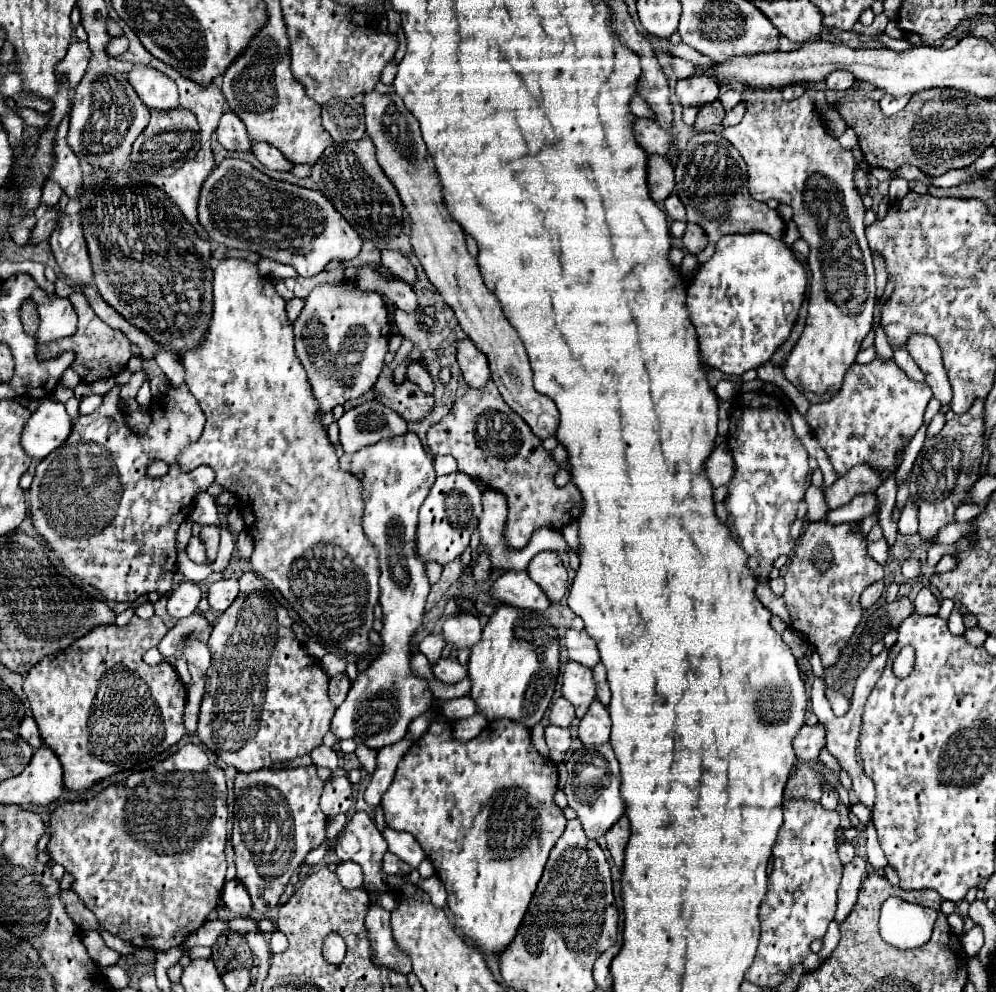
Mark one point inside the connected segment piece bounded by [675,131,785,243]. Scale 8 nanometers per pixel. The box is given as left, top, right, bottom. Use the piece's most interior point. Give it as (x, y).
(710, 177)

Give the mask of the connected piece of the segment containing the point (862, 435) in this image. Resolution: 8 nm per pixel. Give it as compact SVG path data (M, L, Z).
M877 357L867 365L853 363L847 371L843 391L839 391L829 403L811 405L807 423L837 475L845 475L851 467L867 463L881 475L885 473L887 479L897 469L899 453L921 427L931 397L933 393L927 383L909 379L893 359L887 361Z

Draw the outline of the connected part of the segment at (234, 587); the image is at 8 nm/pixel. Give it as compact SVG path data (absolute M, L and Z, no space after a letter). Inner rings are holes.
M219 579L209 587L207 599L209 599L209 605L213 611L223 613L235 601L237 593L239 593L237 579Z

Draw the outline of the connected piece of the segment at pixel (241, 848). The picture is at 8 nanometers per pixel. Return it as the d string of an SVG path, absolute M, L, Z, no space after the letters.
M315 765L237 773L231 841L237 879L247 887L257 915L267 915L279 905L279 897L305 855L325 841L327 817L319 809L321 793L323 781L317 777Z

